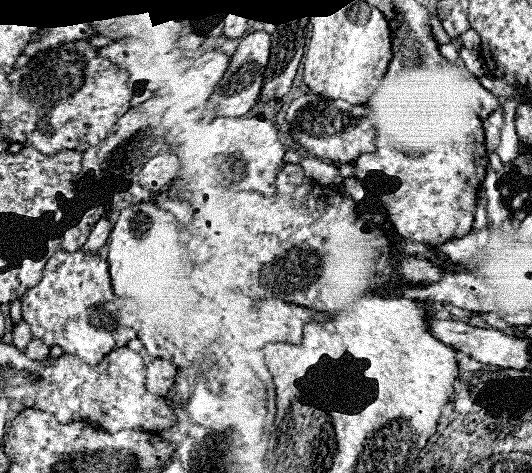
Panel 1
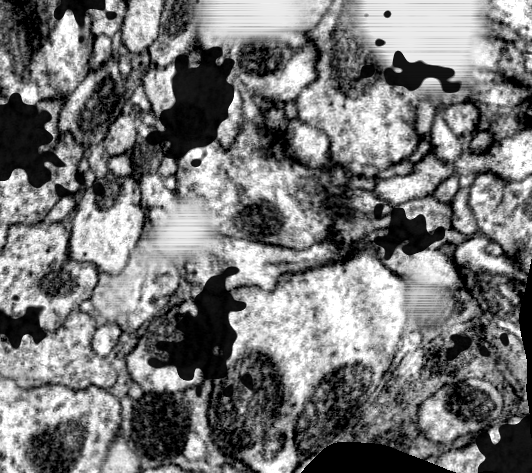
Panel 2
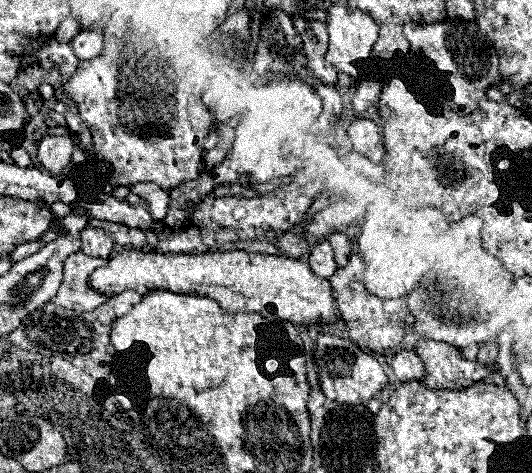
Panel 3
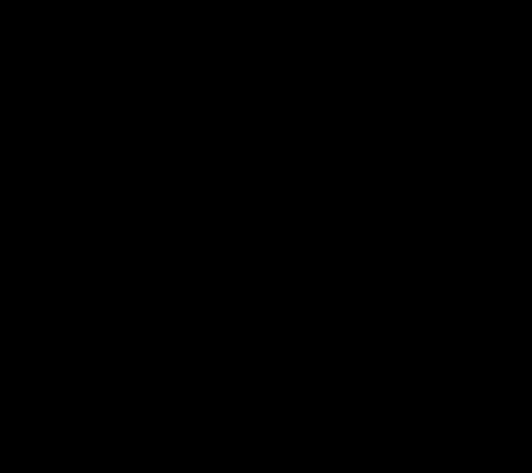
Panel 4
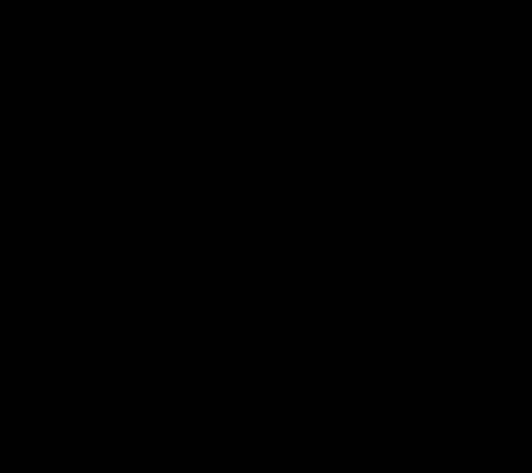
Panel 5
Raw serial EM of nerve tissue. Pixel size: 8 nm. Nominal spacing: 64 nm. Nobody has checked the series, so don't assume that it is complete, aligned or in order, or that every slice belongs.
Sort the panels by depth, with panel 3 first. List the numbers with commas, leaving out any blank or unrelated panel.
3, 2, 1

